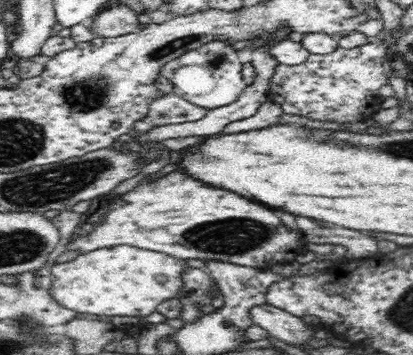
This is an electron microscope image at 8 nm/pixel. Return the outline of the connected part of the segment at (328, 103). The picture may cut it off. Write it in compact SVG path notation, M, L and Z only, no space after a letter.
M367 43L366 46L353 49L338 47L334 49L334 52L325 55L310 53L302 64L296 66L277 64L274 74L269 80L269 100L278 103L283 112L290 115L340 124L366 121L380 109L382 99L378 89L382 88L382 85L388 84L388 78L394 74L392 67L390 67L392 58L392 54L386 51L386 48Z

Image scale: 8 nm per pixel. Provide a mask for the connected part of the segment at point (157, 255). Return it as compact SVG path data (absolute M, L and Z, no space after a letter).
M118 245L79 254L73 260L50 265L51 283L48 292L64 308L74 313L94 314L94 316L148 316L156 311L164 300L176 297L182 286L182 272L190 268L185 259L176 258L162 252L152 252L143 248Z

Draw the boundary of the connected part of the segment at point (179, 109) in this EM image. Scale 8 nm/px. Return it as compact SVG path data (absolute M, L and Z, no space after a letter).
M174 92L166 93L149 102L147 115L134 124L134 129L145 133L157 126L194 122L204 118L207 112Z

